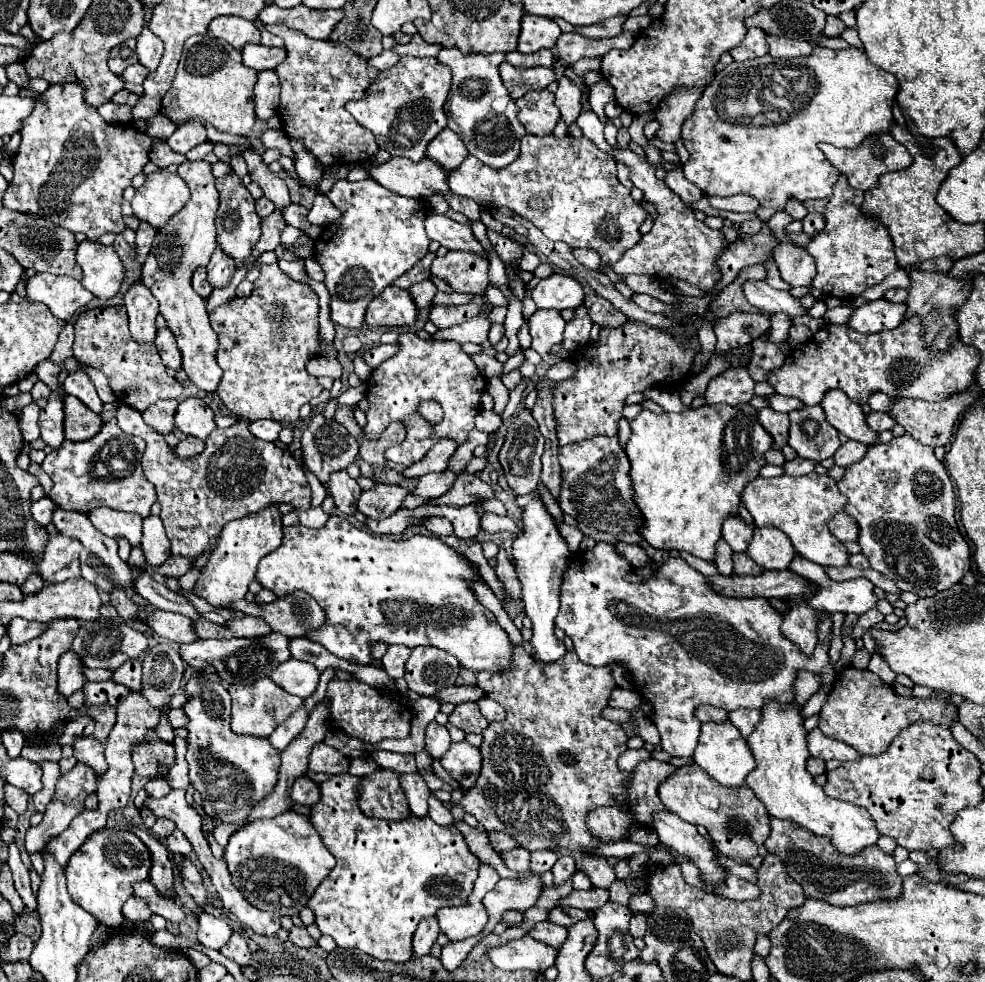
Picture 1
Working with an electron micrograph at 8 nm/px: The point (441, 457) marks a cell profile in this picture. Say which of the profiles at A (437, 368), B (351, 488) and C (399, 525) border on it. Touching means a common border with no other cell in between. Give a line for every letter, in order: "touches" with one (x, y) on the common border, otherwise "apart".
A: touches (431, 448)
B: apart
C: apart

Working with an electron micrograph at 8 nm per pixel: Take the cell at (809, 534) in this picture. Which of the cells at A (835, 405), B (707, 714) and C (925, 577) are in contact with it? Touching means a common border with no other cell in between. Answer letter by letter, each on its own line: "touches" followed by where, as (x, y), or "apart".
A: apart
B: apart
C: touches (841, 494)

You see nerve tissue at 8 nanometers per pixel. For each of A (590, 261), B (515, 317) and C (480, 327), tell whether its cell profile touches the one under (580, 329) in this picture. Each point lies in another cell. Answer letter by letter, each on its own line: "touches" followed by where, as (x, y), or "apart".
A: apart
B: apart
C: apart

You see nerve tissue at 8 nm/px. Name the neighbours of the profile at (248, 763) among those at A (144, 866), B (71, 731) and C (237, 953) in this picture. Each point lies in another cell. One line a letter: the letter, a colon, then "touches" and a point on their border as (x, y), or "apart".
A: apart
B: apart
C: apart

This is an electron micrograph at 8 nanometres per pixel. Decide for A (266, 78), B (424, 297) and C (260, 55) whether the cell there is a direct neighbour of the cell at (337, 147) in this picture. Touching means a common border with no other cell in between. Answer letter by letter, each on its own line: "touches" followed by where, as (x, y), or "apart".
A: touches (280, 90)
B: apart
C: touches (284, 59)

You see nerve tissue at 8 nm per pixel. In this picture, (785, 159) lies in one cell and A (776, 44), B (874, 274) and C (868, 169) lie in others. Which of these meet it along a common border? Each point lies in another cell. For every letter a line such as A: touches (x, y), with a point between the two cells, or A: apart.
A: touches (791, 57)
B: touches (824, 197)
C: touches (844, 148)

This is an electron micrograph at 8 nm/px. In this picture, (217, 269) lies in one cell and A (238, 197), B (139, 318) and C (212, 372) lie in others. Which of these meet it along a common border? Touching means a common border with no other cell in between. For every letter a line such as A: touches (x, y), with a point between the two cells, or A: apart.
A: touches (227, 255)
B: apart
C: touches (211, 256)

